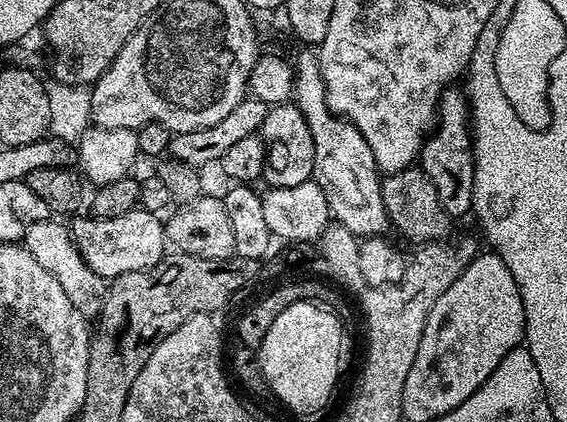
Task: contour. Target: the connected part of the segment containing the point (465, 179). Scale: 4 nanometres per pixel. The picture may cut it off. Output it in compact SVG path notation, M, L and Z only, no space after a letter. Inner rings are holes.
M460 89L444 90L437 116L439 121L421 147L419 165L435 184L439 204L443 204L450 218L460 220L473 208L473 136L469 121L469 99Z

